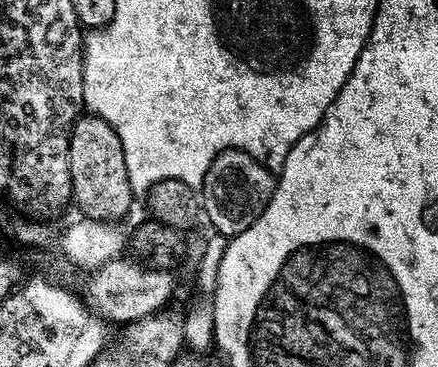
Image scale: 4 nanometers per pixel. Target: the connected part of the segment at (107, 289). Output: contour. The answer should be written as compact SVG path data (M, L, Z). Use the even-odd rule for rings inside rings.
M126 259L108 261L87 277L89 278L87 303L101 320L111 322L113 325L116 323L127 326L134 320L155 316L163 309L160 307L172 296L171 271L149 268L143 262Z

